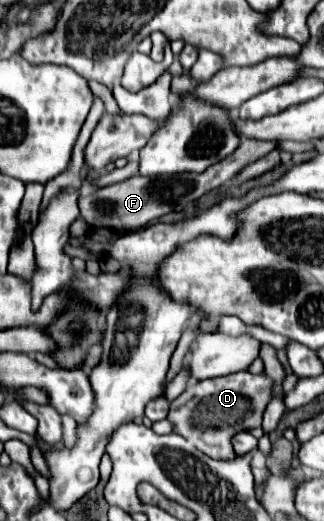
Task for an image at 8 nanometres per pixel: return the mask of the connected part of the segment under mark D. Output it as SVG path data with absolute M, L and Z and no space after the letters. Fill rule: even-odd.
M248 370L234 372L204 382L192 382L186 392L170 404L168 420L174 424L176 434L190 440L198 450L202 450L210 458L230 460L236 456L230 438L236 436L236 432L262 426L262 414L270 398L272 380L268 380L264 374L252 376Z

